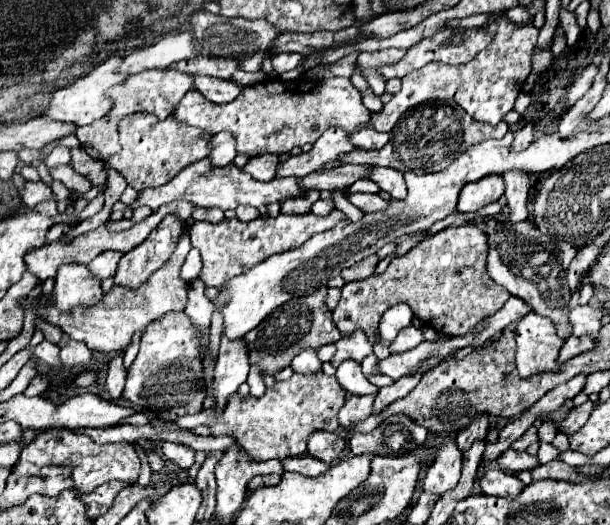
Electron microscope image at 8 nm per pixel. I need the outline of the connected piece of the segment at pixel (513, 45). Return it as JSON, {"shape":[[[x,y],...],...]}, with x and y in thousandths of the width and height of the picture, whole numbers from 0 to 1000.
{"shape":[[[821,30],[802,50],[802,61],[811,61],[808,80],[795,95],[789,95],[772,118],[756,126],[707,118],[703,126],[667,141],[661,149],[661,168],[641,187],[641,194],[628,198],[625,213],[611,213],[608,229],[598,240],[615,244],[618,251],[638,251],[664,210],[707,189],[749,194],[775,229],[818,236],[825,221],[841,210],[841,194],[870,137],[870,110],[880,91],[884,57],[874,46],[844,46],[831,30]]]}

